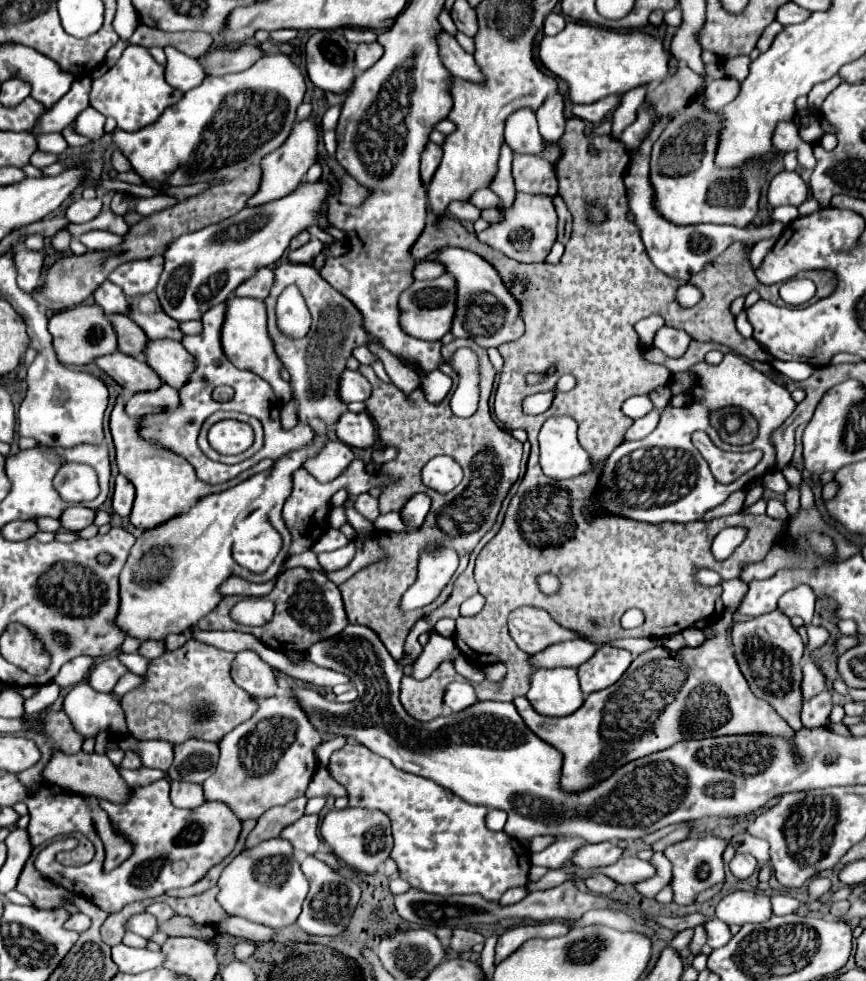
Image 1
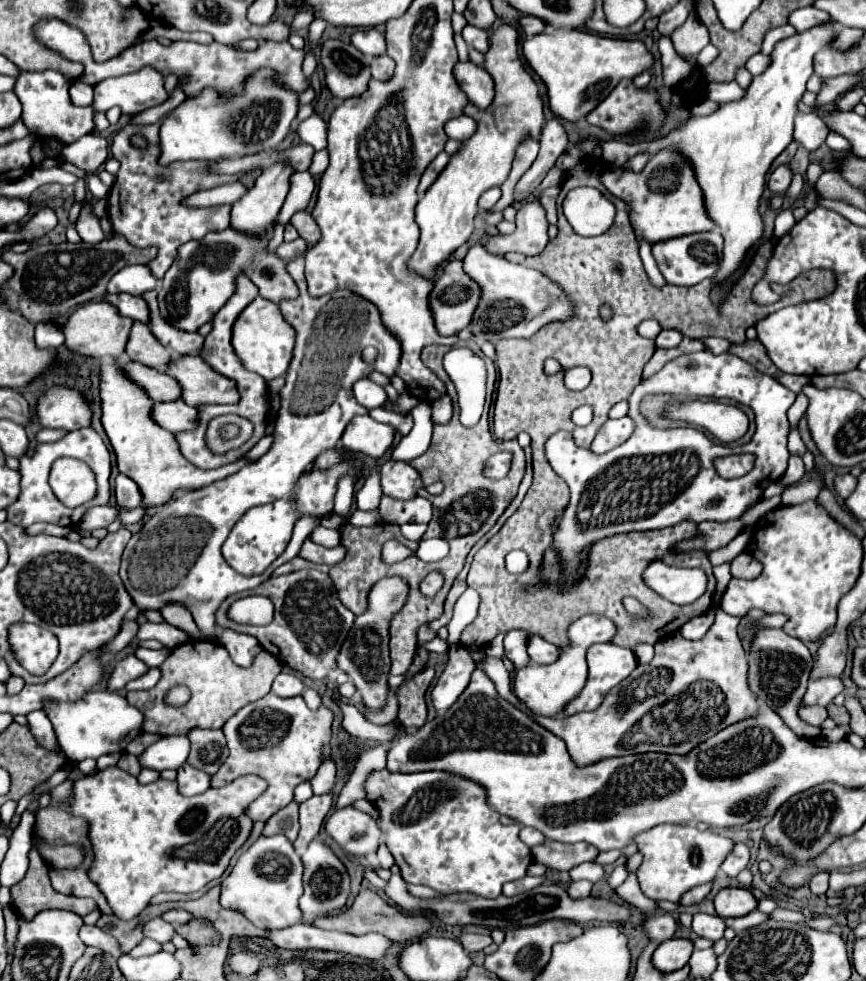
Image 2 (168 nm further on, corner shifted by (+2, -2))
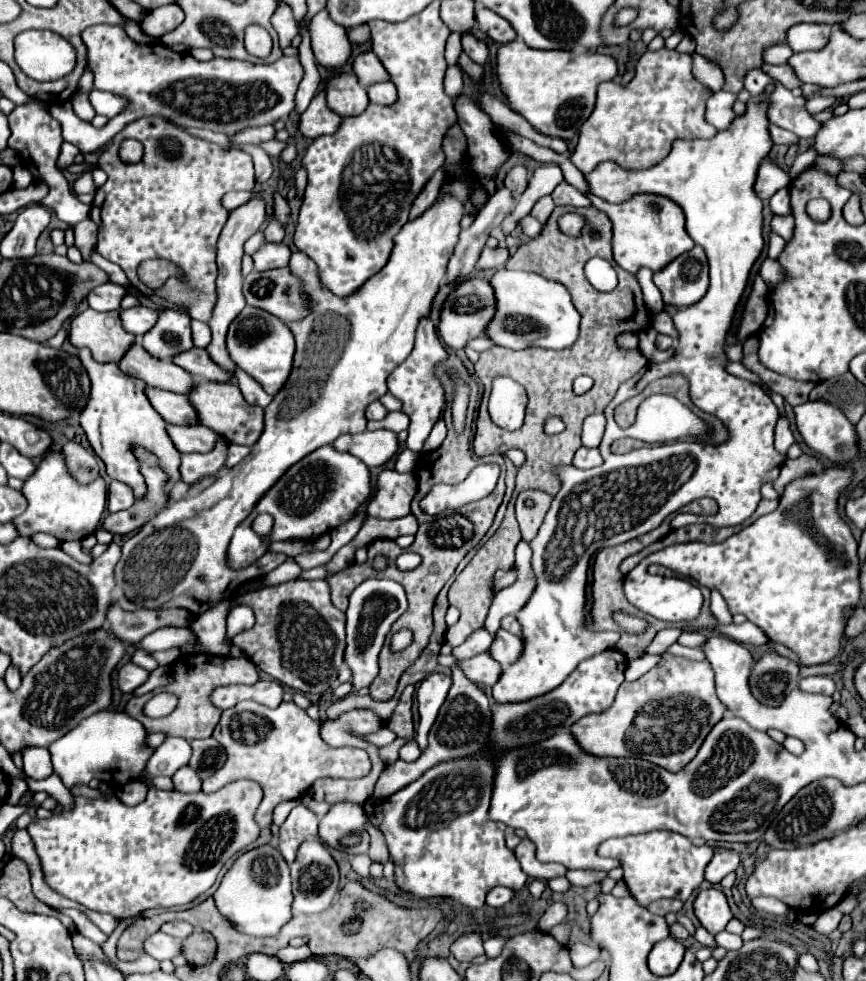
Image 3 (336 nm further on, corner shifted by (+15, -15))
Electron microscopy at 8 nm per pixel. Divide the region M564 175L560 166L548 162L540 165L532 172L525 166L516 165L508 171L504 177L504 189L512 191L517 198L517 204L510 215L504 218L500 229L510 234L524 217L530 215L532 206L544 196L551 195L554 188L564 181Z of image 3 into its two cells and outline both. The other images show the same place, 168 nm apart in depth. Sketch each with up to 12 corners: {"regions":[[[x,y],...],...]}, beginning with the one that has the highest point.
{"regions":[[[548,162],[533,170],[512,213],[500,224],[506,234],[530,215],[532,206],[565,178]],[[525,166],[512,167],[504,177],[504,189],[520,198],[530,173]]]}

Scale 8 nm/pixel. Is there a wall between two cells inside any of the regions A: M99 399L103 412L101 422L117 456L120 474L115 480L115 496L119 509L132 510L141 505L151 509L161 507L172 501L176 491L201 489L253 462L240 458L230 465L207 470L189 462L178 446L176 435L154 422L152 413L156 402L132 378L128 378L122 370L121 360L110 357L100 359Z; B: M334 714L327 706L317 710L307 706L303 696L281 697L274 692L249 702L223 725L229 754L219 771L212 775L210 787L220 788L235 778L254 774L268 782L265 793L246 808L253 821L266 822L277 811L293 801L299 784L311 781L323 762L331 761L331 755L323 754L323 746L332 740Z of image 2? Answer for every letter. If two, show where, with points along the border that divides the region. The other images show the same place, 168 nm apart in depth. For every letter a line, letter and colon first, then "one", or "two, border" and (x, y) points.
A: two, border (120, 473), (124, 473), (136, 483), (140, 489), (143, 504)
B: one

